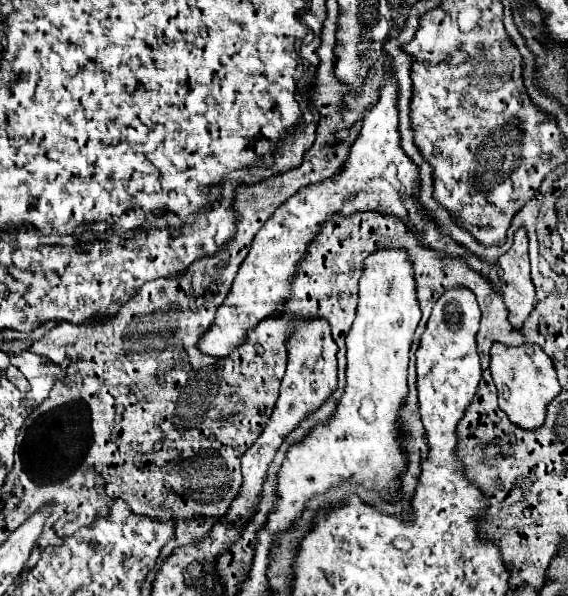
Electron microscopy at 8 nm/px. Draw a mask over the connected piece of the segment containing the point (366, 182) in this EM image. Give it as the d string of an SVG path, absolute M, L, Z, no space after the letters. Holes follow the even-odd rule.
M393 72L385 74L385 86L379 102L365 116L361 134L353 144L345 168L337 178L307 186L291 196L279 210L263 224L253 238L251 250L243 260L229 296L217 310L217 318L211 330L199 340L199 348L211 356L227 356L233 346L243 342L243 336L263 318L283 310L283 302L289 296L289 282L297 262L305 256L307 244L319 230L319 224L333 212L353 214L357 210L381 210L391 212L391 204L403 204L407 210L419 208L419 166L403 152L399 132L397 110L399 84ZM399 196L399 200L395 198ZM395 198L395 200L393 200Z

